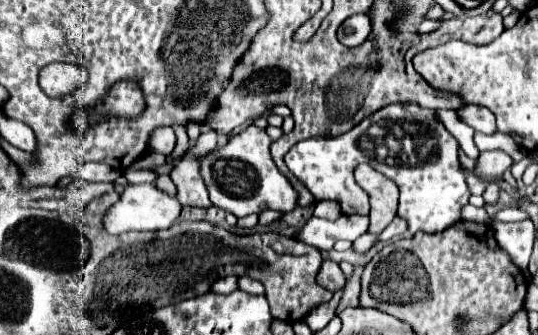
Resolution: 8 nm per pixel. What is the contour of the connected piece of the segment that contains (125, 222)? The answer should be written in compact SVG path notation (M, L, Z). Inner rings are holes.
M150 183L128 185L126 191L122 193L120 201L106 211L104 227L112 235L126 233L126 231L160 231L160 229L168 229L176 223L180 209L182 207L180 207L178 199L160 191L156 185L150 185Z

